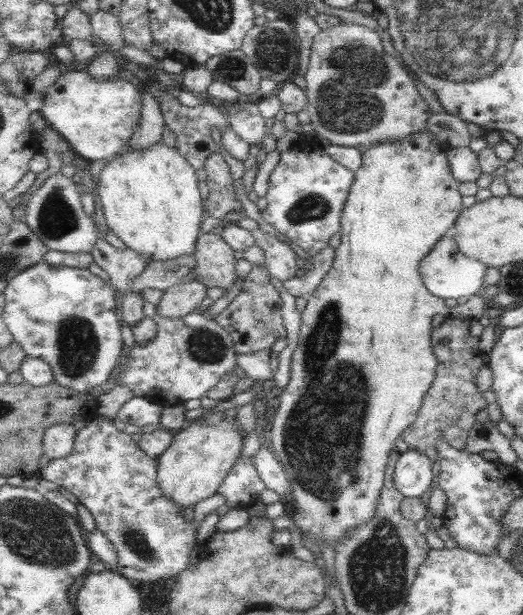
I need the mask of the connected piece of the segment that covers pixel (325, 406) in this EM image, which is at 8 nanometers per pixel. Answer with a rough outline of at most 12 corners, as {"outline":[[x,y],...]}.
{"outline":[[428,130],[372,144],[272,451],[295,524],[372,520],[435,382],[421,262],[465,209]]}

